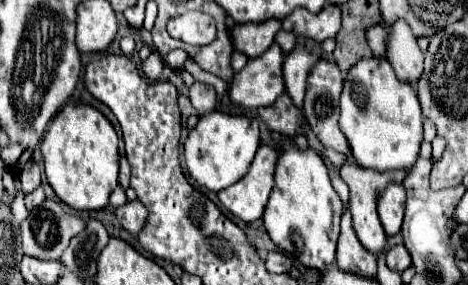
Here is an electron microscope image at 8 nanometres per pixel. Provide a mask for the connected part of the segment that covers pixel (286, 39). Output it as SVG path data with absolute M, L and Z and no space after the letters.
M282 29L282 31L278 31L278 35L276 35L276 43L278 43L280 47L284 47L284 53L290 53L290 51L294 49L294 45L296 45L296 35Z

